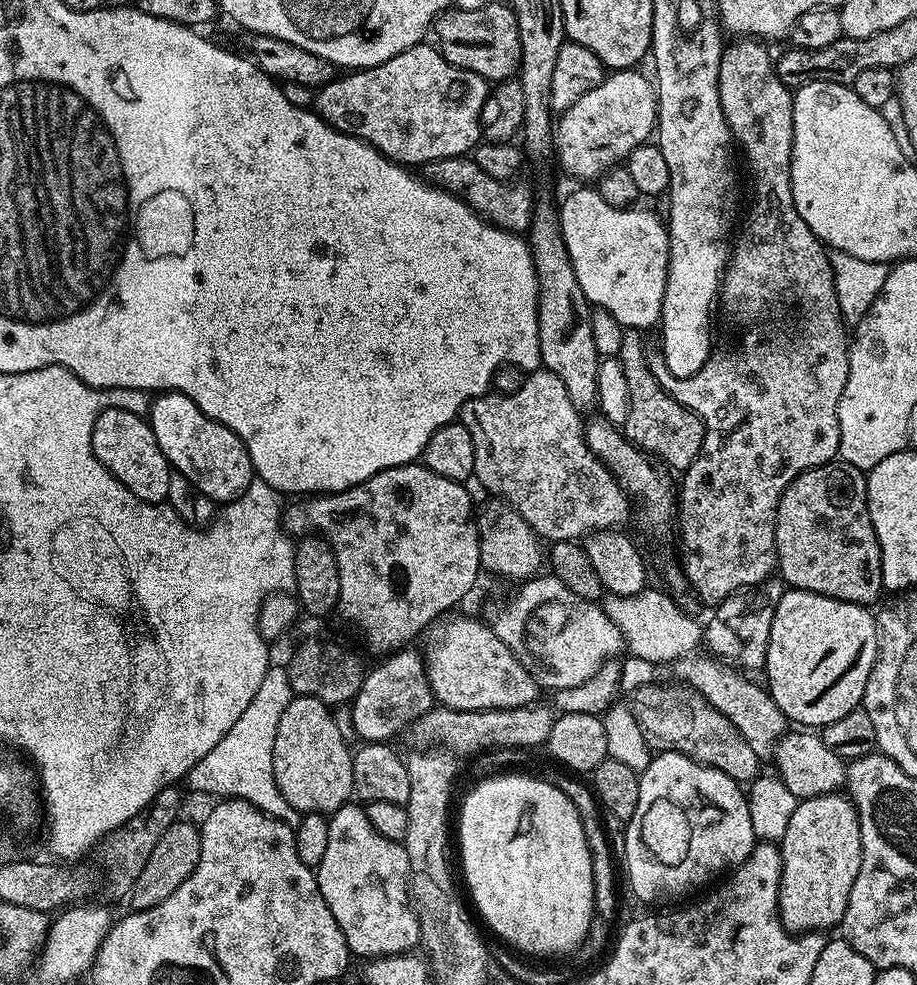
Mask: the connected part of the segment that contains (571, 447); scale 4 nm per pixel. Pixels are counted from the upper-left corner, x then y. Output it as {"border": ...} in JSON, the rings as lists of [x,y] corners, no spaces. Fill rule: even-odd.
{"border":[[[537,370],[525,375],[522,388],[510,394],[485,394],[473,398],[462,406],[459,423],[470,430],[474,442],[474,480],[493,497],[504,500],[544,542],[558,540],[583,541],[592,532],[603,528],[619,529],[631,514],[630,496],[617,483],[611,469],[591,452],[585,436],[581,413],[577,412],[562,378],[547,370]]]}

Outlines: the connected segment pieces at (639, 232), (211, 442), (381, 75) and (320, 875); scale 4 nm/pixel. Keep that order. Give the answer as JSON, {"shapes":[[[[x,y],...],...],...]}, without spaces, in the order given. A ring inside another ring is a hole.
{"shapes":[[[[599,191],[580,192],[576,196],[576,200],[572,200],[568,204],[568,208],[561,207],[558,212],[560,229],[562,230],[562,238],[565,240],[568,257],[572,263],[574,274],[578,278],[578,286],[582,290],[582,294],[588,300],[589,305],[601,308],[604,312],[609,312],[614,319],[624,328],[635,328],[637,330],[645,330],[644,328],[655,329],[660,322],[660,311],[662,310],[662,298],[666,290],[666,278],[668,277],[668,225],[656,212],[651,212],[648,208],[640,208],[641,206],[629,206],[626,208],[615,208],[610,206],[610,202],[606,202],[600,198]]],[[[164,390],[157,396],[151,401],[146,419],[168,463],[190,481],[197,493],[215,502],[235,502],[254,478],[250,454],[238,434],[202,414],[186,394]]],[[[421,42],[373,68],[337,75],[315,93],[314,111],[332,128],[365,140],[394,163],[423,166],[442,158],[471,153],[481,143],[480,115],[489,91],[489,81],[446,62],[439,47],[432,45],[431,48],[428,42]]],[[[347,802],[331,813],[326,854],[314,868],[318,890],[326,898],[353,957],[411,953],[420,943],[420,927],[408,894],[408,855],[401,841],[382,838],[370,826],[363,807],[354,803]]]]}

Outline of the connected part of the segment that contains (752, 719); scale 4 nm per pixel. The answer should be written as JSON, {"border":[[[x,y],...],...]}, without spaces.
{"border":[[[711,654],[698,655],[686,655],[675,661],[670,668],[676,675],[673,677],[679,683],[687,684],[695,692],[702,694],[706,698],[706,702],[710,706],[714,706],[714,710],[726,714],[726,718],[730,718],[730,722],[734,722],[734,726],[740,731],[742,738],[746,738],[746,742],[750,742],[754,754],[758,754],[761,761],[771,761],[776,743],[789,727],[788,717],[782,714],[782,710],[778,710],[774,698],[768,693],[768,689],[763,683],[755,684],[752,681],[755,679],[741,674],[735,667]]]}

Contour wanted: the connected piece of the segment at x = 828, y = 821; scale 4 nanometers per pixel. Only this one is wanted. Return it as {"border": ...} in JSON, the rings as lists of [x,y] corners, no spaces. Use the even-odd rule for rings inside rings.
{"border":[[[844,794],[815,796],[797,803],[786,832],[778,841],[782,854],[782,882],[780,883],[780,920],[793,934],[829,930],[841,923],[850,902],[850,890],[862,862],[862,834],[856,806]]]}

